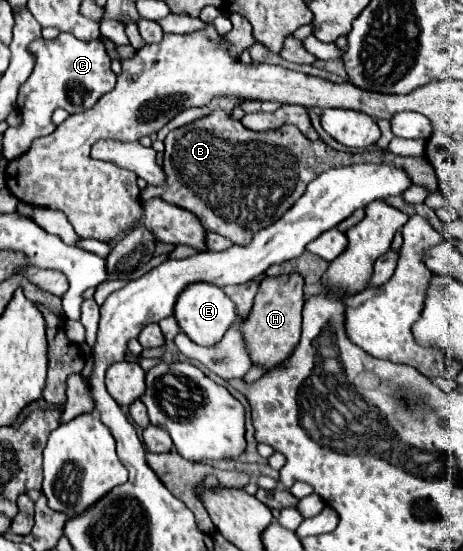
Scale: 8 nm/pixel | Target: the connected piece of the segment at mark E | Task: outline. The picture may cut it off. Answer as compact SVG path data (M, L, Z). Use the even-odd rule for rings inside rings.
M196 282L196 284L188 284L184 288L184 292L178 296L176 306L174 306L174 316L176 316L182 332L188 334L190 340L194 340L196 344L210 346L210 344L222 340L224 332L230 328L232 320L236 318L236 308L232 304L232 300L224 294L222 288L212 286L208 282Z

